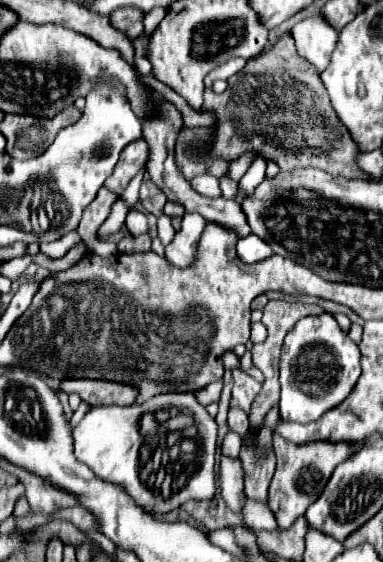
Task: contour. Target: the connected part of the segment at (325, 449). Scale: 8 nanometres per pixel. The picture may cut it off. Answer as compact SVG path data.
M273 434L273 448L277 456L277 470L269 488L269 508L275 512L281 530L289 528L299 516L305 514L309 504L315 502L315 498L319 498L319 494L323 492L333 470L341 462L351 458L355 450L359 450L359 446L351 442L309 442L309 444L297 446L297 444L285 442L277 434Z

